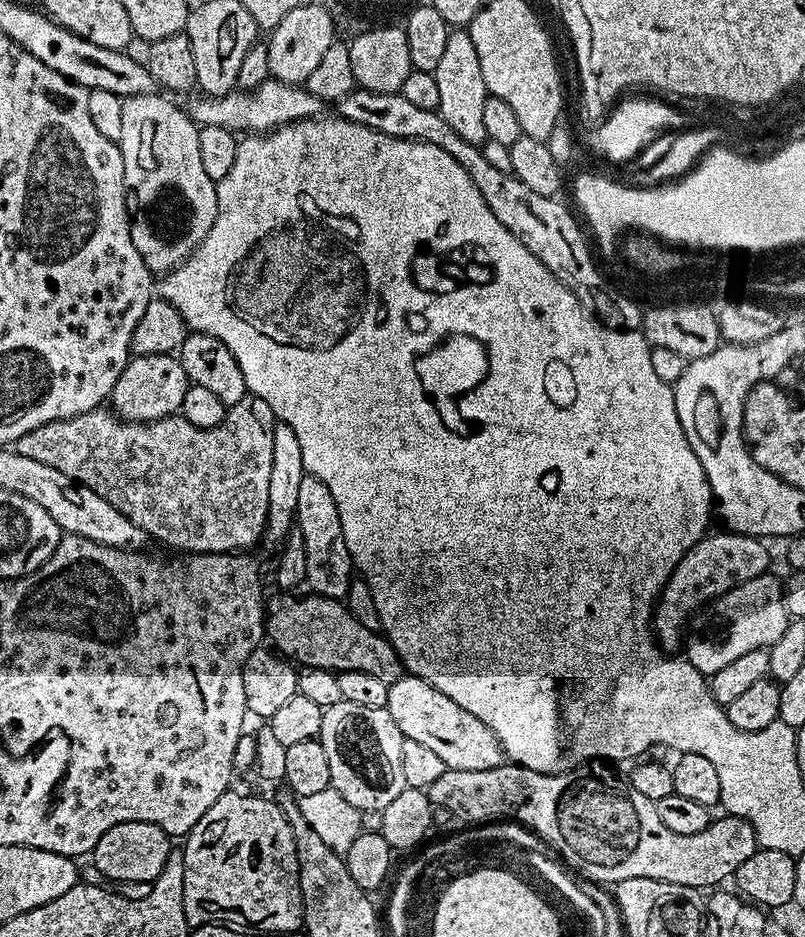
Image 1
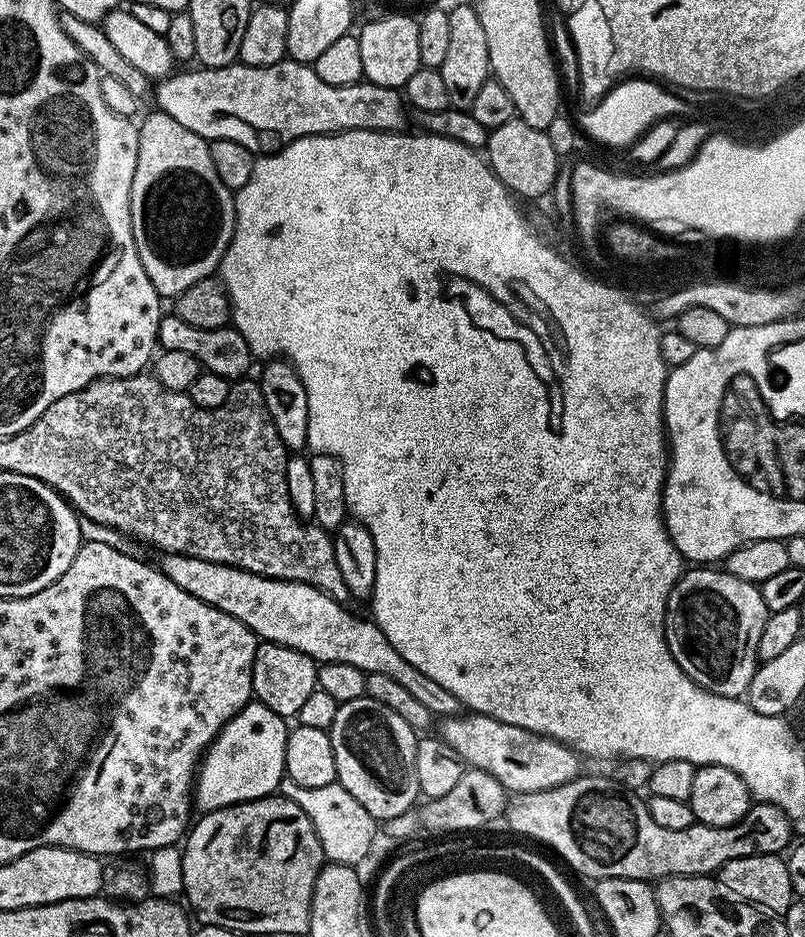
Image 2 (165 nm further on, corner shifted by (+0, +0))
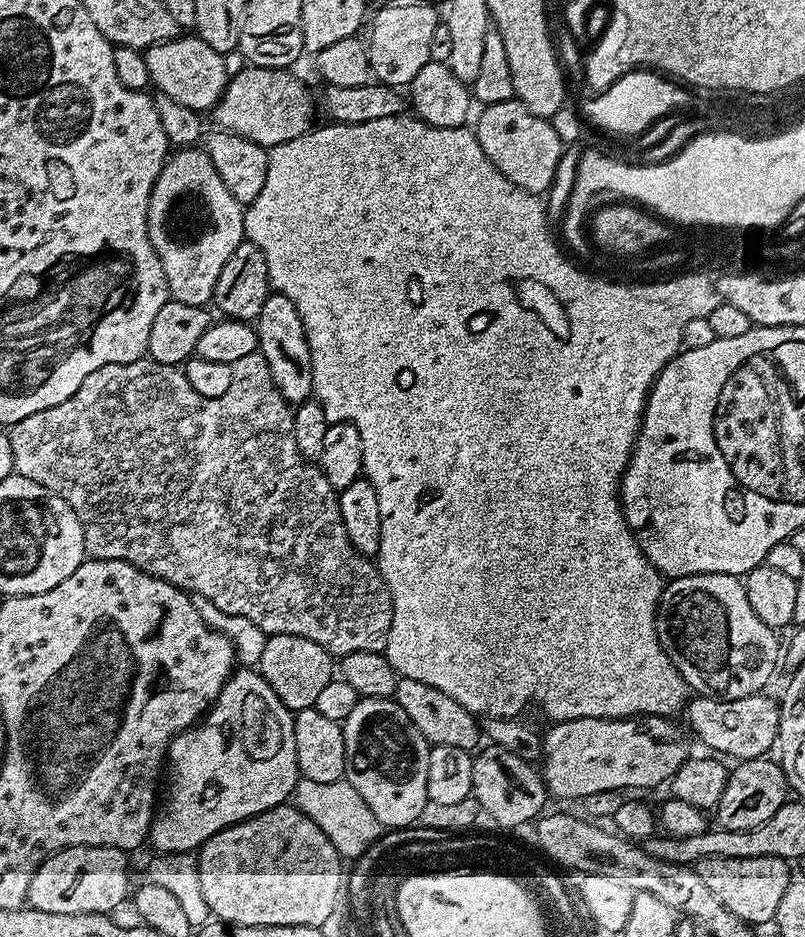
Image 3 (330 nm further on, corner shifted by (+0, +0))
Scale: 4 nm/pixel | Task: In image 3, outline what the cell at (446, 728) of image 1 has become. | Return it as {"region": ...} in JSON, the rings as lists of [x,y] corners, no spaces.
{"region":[[[641,716],[626,720],[602,718],[574,718],[551,725],[552,729],[542,736],[542,779],[545,789],[560,800],[579,801],[581,796],[598,794],[600,791],[619,793],[626,788],[652,788],[655,784],[671,781],[672,775],[689,759],[690,751],[684,745],[678,729],[671,719],[663,716]]]}

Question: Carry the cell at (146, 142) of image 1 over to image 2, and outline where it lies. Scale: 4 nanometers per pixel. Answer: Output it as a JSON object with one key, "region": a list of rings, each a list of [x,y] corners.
{"region":[[[153,110],[138,124],[138,166],[134,166],[134,182],[130,190],[130,218],[134,230],[134,242],[138,246],[138,258],[154,282],[161,298],[179,298],[194,282],[209,279],[219,269],[226,250],[232,245],[236,229],[236,198],[233,189],[227,188],[214,170],[210,158],[209,141],[203,140],[194,130],[186,130],[174,122],[170,114]]]}

